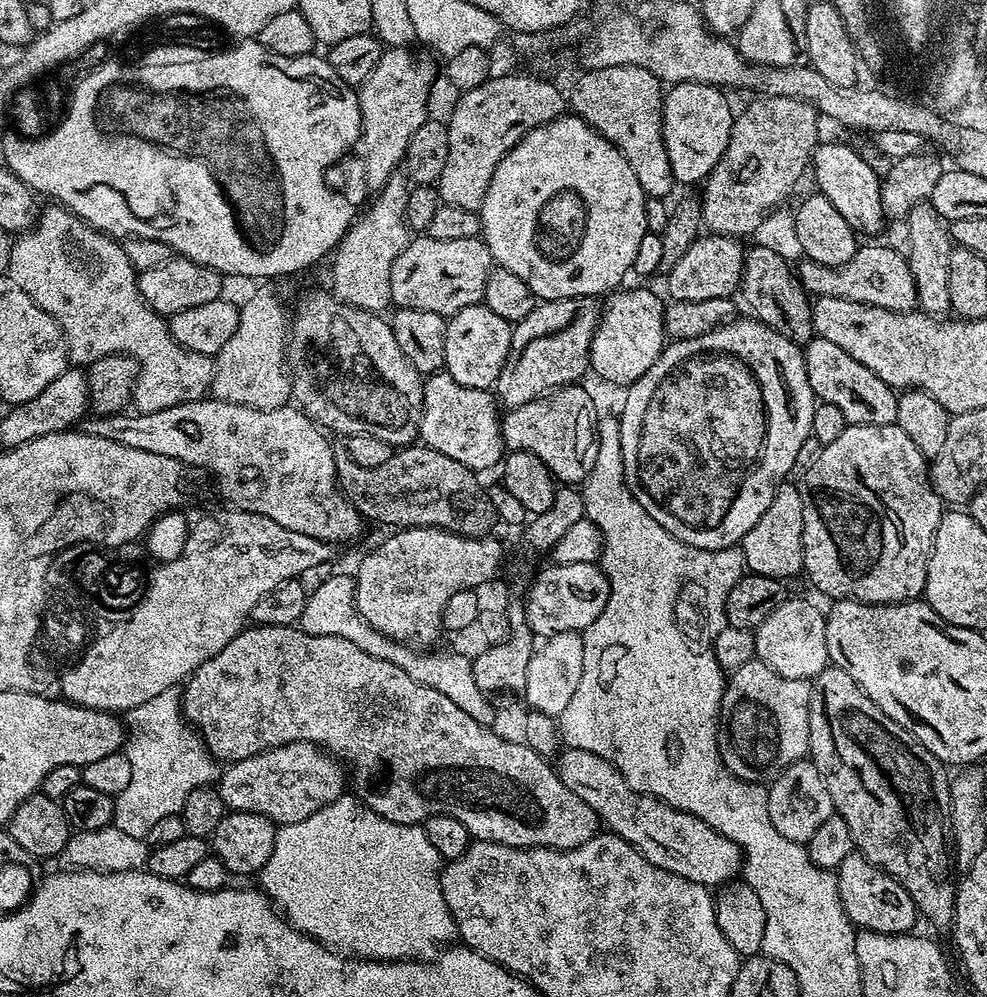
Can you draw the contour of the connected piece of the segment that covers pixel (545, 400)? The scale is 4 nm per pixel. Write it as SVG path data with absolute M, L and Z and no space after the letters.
M579 383L565 384L516 408L509 408L502 416L502 435L508 452L529 452L552 471L561 485L579 485L590 474L598 454L596 426L598 415L594 403Z

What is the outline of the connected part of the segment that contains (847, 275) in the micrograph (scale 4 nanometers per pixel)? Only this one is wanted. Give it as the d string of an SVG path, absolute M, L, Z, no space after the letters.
M876 242L864 243L857 247L854 258L850 258L850 262L837 268L822 266L807 258L801 259L800 268L798 264L798 279L805 292L813 297L850 298L850 302L862 302L895 312L913 311L917 307L916 287L914 274L910 274L905 253L895 252L884 244L872 244Z

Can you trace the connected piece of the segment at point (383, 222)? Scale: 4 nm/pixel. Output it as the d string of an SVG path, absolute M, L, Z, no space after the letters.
M407 175L391 176L375 193L376 197L371 197L370 203L360 213L365 212L361 216L359 213L358 219L336 245L331 257L330 291L344 304L361 308L363 312L374 313L379 313L384 310L380 308L392 304L390 270L410 239L410 229L406 222L409 191L410 181Z

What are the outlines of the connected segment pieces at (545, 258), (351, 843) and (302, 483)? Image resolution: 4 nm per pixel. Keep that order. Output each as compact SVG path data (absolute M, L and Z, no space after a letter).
M565 114L530 130L508 151L506 158L498 162L498 170L494 170L490 186L486 186L486 198L479 211L480 236L490 250L493 261L499 267L510 270L510 274L518 274L518 278L522 278L522 282L530 286L532 295L541 301L570 300L581 296L600 298L619 289L623 285L620 283L623 282L624 275L632 272L634 254L638 254L638 245L642 243L644 233L648 231L645 199L642 186L638 186L638 177L634 175L634 170L630 170L630 162L626 162L624 155L605 136L594 131L582 117Z
M345 794L302 822L277 827L274 851L258 874L258 888L293 928L341 954L355 954L365 960L428 962L457 939L450 906L442 898L441 871L438 850L421 825L390 822Z
M205 398L170 406L166 410L136 412L128 416L119 412L113 416L93 415L82 420L79 431L94 438L107 438L134 450L146 450L146 454L162 454L174 458L181 466L202 467L220 487L220 492L229 500L233 509L253 512L286 526L286 530L298 530L298 534L310 534L333 546L356 540L366 527L359 510L345 498L336 483L336 452L329 437L306 413L295 406L278 410L258 410L234 402L222 402Z

